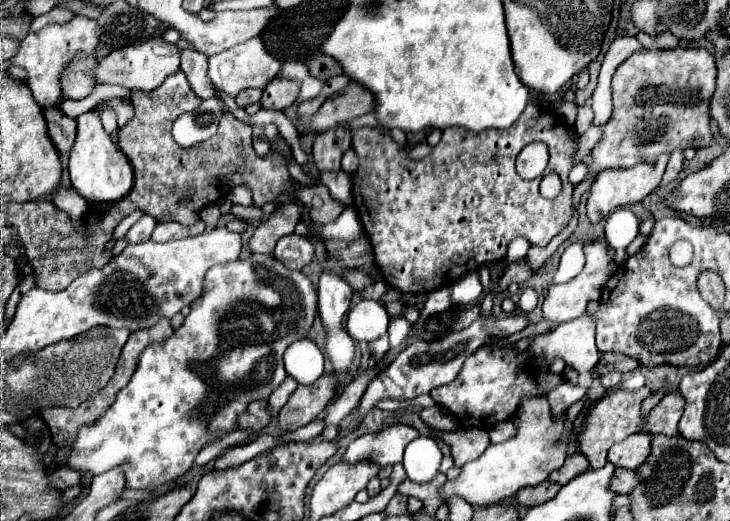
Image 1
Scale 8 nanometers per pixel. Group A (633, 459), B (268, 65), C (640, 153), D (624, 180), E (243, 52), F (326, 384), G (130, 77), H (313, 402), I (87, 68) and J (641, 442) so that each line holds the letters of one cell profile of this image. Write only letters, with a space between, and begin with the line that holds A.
A J
B E
C
D
F H
G
I

